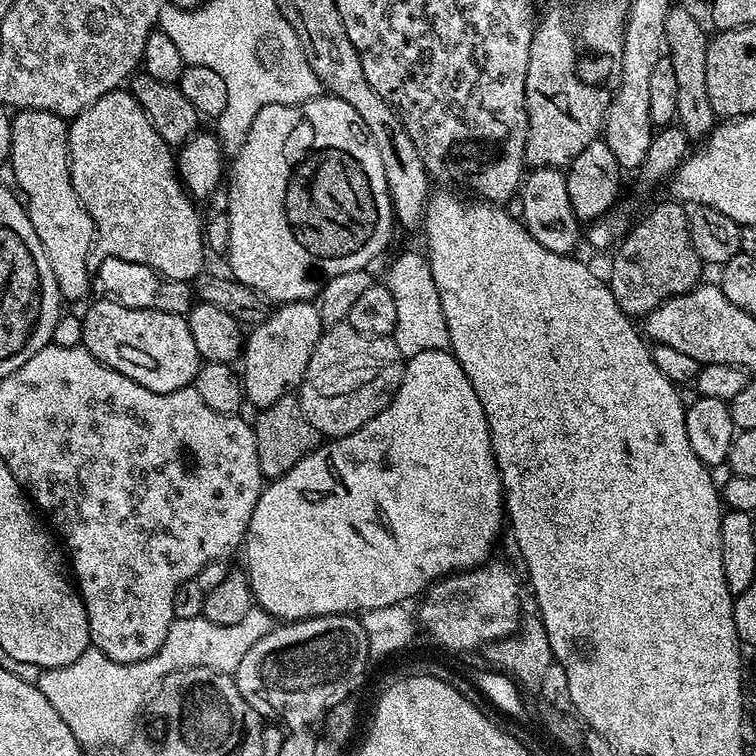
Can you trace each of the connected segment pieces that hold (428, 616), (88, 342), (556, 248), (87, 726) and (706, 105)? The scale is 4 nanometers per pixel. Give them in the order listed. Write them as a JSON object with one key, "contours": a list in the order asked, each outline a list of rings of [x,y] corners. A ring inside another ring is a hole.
{"contours":[[[[489,559],[466,572],[454,572],[436,581],[419,601],[418,624],[444,648],[452,652],[468,652],[471,648],[505,640],[520,627],[520,584],[508,564]]],[[[111,298],[103,299],[97,304],[89,303],[88,313],[82,316],[82,344],[96,360],[146,386],[151,392],[173,392],[187,388],[195,381],[202,361],[185,317],[149,308],[127,308]]],[[[533,168],[525,175],[518,193],[524,229],[539,242],[559,256],[571,256],[582,244],[582,222],[574,214],[570,204],[570,190],[566,190],[566,175],[558,168]],[[524,215],[524,216],[523,216]],[[581,228],[581,232],[580,232]]],[[[263,610],[246,614],[246,618],[242,618],[242,622],[234,622],[234,626],[218,626],[202,614],[194,618],[175,619],[166,634],[166,642],[162,642],[160,649],[142,662],[133,664],[114,662],[106,658],[106,654],[90,646],[79,658],[70,662],[70,666],[43,669],[38,687],[40,693],[46,698],[46,702],[50,702],[54,710],[58,710],[58,718],[62,718],[66,726],[70,726],[70,734],[74,734],[81,748],[91,750],[91,748],[117,747],[116,749],[119,749],[128,743],[128,738],[134,731],[134,725],[146,701],[167,676],[187,668],[209,668],[215,672],[235,673],[242,658],[246,658],[246,650],[250,650],[250,646],[254,646],[254,642],[261,640],[267,632],[271,632],[273,627],[273,617]]],[[[674,6],[667,14],[663,41],[666,54],[673,63],[675,78],[677,78],[676,120],[678,126],[683,129],[691,141],[701,141],[715,128],[718,118],[710,104],[706,85],[708,34],[705,34],[699,22],[686,9]]]]}

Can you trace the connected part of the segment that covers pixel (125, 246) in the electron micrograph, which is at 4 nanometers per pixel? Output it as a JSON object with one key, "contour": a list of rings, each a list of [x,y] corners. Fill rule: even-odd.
{"contour":[[[117,90],[102,94],[98,102],[71,117],[68,125],[68,161],[70,178],[82,206],[96,226],[94,248],[101,257],[122,258],[131,264],[145,264],[166,280],[195,281],[205,271],[204,224],[179,175],[173,149],[154,130],[146,110],[132,97],[131,91]]]}

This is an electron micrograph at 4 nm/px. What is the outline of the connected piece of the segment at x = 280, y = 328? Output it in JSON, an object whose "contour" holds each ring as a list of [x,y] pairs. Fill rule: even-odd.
{"contour":[[[295,300],[293,304],[282,304],[269,311],[268,317],[247,333],[242,353],[242,379],[244,395],[247,403],[253,404],[253,409],[269,408],[278,402],[278,398],[299,389],[304,381],[306,366],[310,366],[310,354],[314,354],[314,346],[325,328],[315,303]]]}

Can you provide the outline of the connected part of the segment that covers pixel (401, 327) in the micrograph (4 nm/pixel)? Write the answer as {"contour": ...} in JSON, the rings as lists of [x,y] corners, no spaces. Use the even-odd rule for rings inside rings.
{"contour":[[[423,251],[402,253],[389,266],[386,283],[398,306],[398,326],[394,326],[391,339],[395,340],[400,355],[407,358],[422,354],[422,350],[447,349],[446,314],[442,314],[442,298],[438,298],[438,286],[434,286],[434,274],[427,255]]]}

